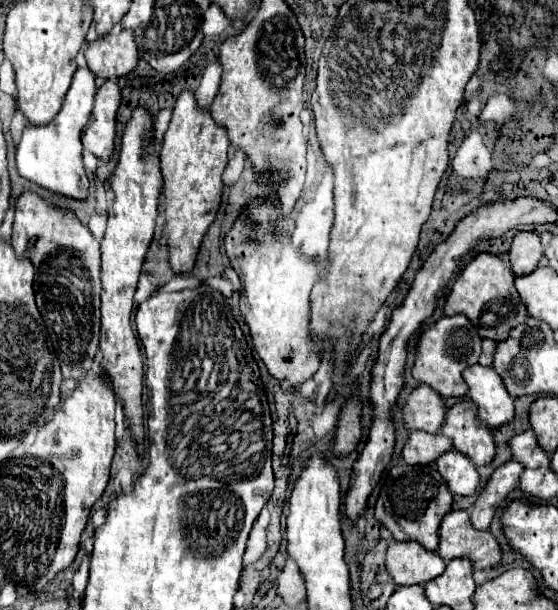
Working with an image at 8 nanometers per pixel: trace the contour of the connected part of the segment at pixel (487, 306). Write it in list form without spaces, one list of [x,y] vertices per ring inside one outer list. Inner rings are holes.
[[[478,254],[470,264],[464,266],[446,296],[444,314],[464,314],[478,330],[480,338],[490,338],[496,342],[506,340],[508,332],[528,318],[526,306],[514,288],[514,274],[508,262],[500,260],[496,254]]]

